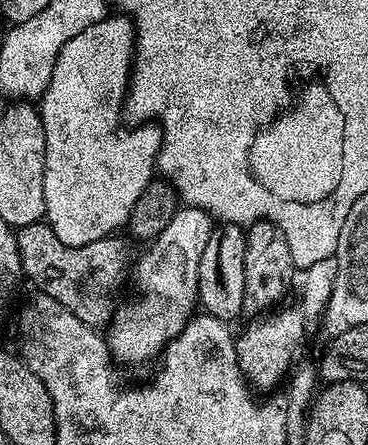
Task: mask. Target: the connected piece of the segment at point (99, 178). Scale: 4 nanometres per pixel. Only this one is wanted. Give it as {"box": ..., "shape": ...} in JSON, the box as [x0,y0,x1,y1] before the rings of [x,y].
{"box":[38,17,160,247],"shape":[[[105,17],[100,23],[90,25],[78,33],[78,37],[70,37],[66,45],[58,53],[58,61],[54,65],[54,73],[50,77],[50,85],[46,88],[42,98],[38,103],[41,123],[44,126],[45,133],[45,167],[44,167],[44,191],[45,191],[45,216],[46,222],[52,231],[68,247],[77,247],[78,245],[90,245],[90,241],[107,239],[113,233],[125,226],[142,193],[147,189],[148,184],[153,182],[154,172],[157,170],[156,158],[160,152],[160,128],[155,122],[149,121],[139,125],[123,127],[120,124],[122,120],[122,108],[124,106],[124,97],[128,89],[128,80],[130,78],[130,68],[134,62],[134,24],[127,17],[112,19]]]}

